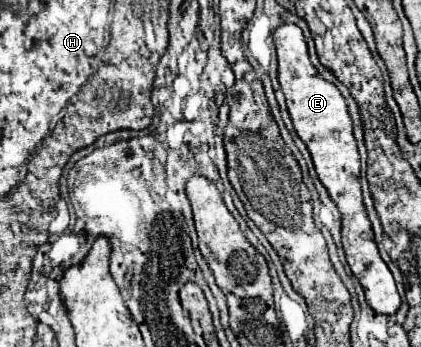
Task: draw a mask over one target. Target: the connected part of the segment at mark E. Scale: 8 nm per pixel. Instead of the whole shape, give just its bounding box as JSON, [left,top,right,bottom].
[273,23,401,315]

